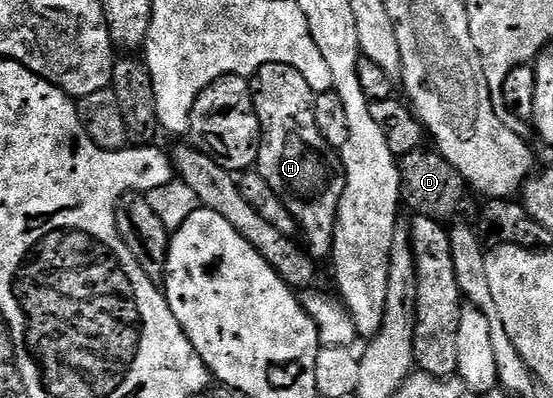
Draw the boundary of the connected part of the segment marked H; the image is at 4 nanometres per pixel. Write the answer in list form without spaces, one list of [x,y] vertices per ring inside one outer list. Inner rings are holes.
[[[263,64],[263,68],[251,75],[249,87],[261,125],[261,153],[257,155],[256,173],[261,174],[267,184],[271,184],[275,196],[283,200],[287,212],[291,212],[291,216],[297,221],[298,231],[302,235],[305,233],[304,245],[310,256],[314,260],[328,259],[333,252],[339,200],[345,187],[345,172],[341,168],[338,151],[329,146],[327,140],[323,140],[323,132],[319,132],[319,124],[315,124],[314,92],[307,80],[303,80],[303,75],[287,64]]]

